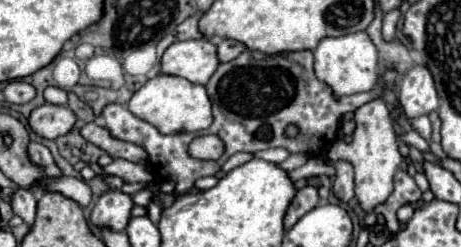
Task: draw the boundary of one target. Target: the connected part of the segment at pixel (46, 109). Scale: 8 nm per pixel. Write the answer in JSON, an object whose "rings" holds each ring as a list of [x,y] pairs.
{"rings":[[[43,104],[35,108],[29,116],[29,126],[35,134],[55,140],[63,134],[67,134],[75,124],[75,114],[67,106],[55,106],[55,104]]]}

